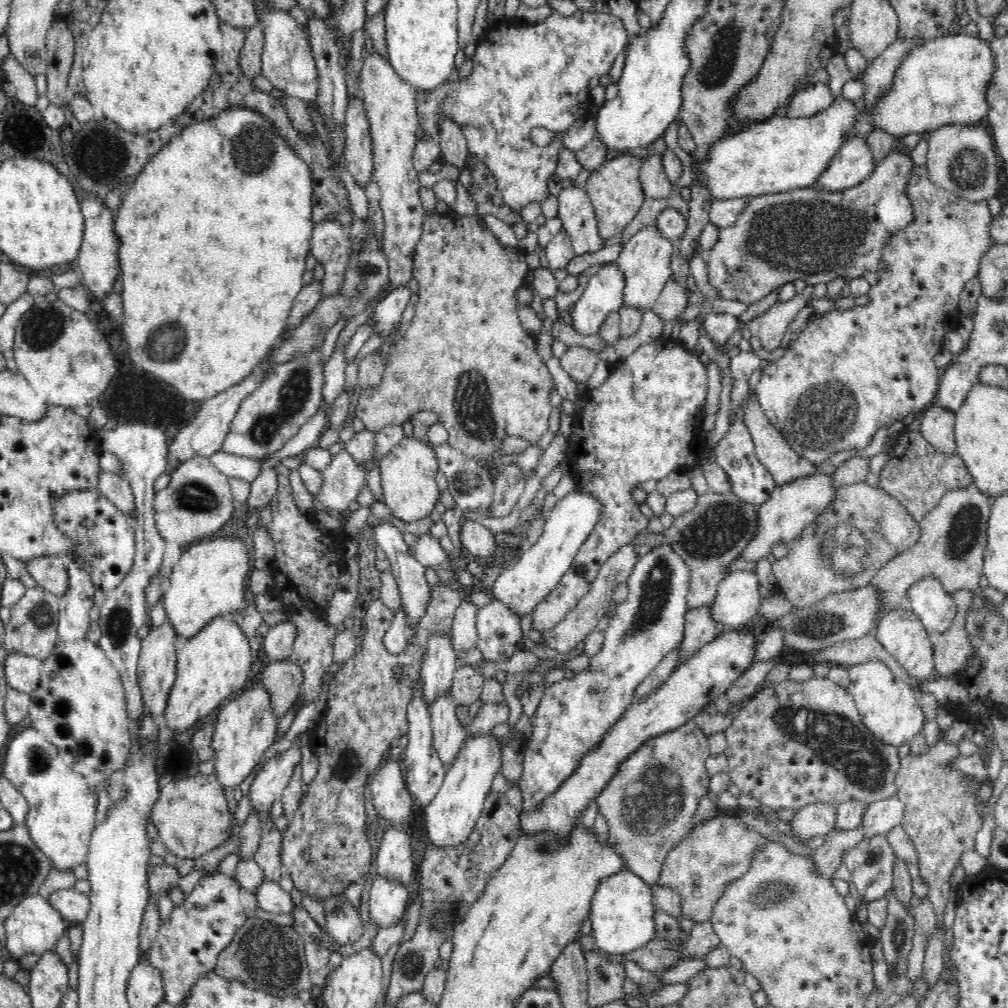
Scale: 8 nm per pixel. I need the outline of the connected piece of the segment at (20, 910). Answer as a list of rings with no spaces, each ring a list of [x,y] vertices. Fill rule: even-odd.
[[[38,895],[27,896],[11,909],[10,916],[3,921],[4,946],[10,959],[19,960],[25,954],[42,955],[54,951],[56,943],[66,933],[62,915],[55,912],[48,899]]]

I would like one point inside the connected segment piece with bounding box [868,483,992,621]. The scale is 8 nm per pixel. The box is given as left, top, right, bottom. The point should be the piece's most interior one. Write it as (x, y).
(953, 537)

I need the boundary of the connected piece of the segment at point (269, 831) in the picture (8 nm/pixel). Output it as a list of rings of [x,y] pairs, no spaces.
[[[268,816],[263,824],[262,838],[254,856],[254,861],[264,869],[265,880],[274,883],[280,880],[284,871],[280,852],[282,852],[282,833],[274,825],[273,818]]]

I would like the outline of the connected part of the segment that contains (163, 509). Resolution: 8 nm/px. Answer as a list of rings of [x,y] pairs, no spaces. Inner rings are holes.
[[[194,456],[185,460],[171,473],[172,479],[164,490],[155,492],[154,519],[158,533],[166,541],[187,547],[213,538],[233,513],[233,497],[229,478],[221,474],[209,458]]]

